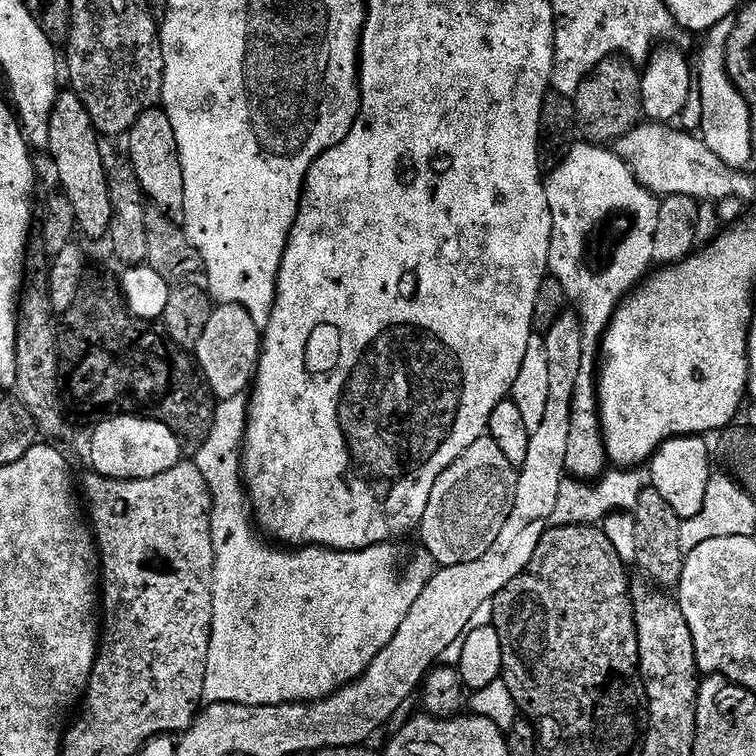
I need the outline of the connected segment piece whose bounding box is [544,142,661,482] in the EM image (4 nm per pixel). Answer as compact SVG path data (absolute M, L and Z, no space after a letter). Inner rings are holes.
M591 142L573 143L563 153L552 173L547 173L544 189L546 202L550 202L552 219L552 241L548 255L548 270L551 279L562 286L565 297L574 305L582 326L582 363L578 379L574 384L571 402L569 445L566 448L565 473L576 480L594 482L608 468L604 446L603 428L599 416L598 365L602 341L616 308L621 300L649 275L654 261L653 245L655 222L661 201L657 193L643 188L632 172L632 165L624 161L611 147ZM561 163L561 164L560 164ZM560 164L560 165L559 165ZM611 212L629 212L636 216L632 233L624 244L616 248L608 268L600 272L588 270L584 255L588 252L588 239L592 231ZM649 267L649 268L648 268Z

